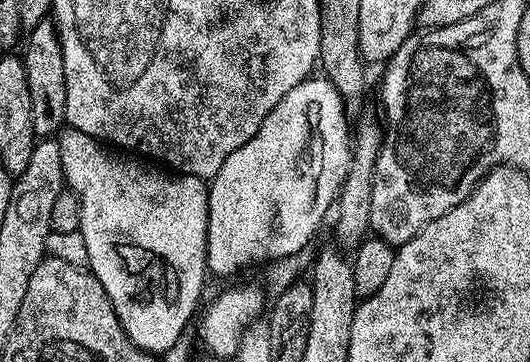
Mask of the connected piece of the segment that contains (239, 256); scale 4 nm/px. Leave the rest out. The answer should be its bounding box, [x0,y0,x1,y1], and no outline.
[206,78,352,276]

